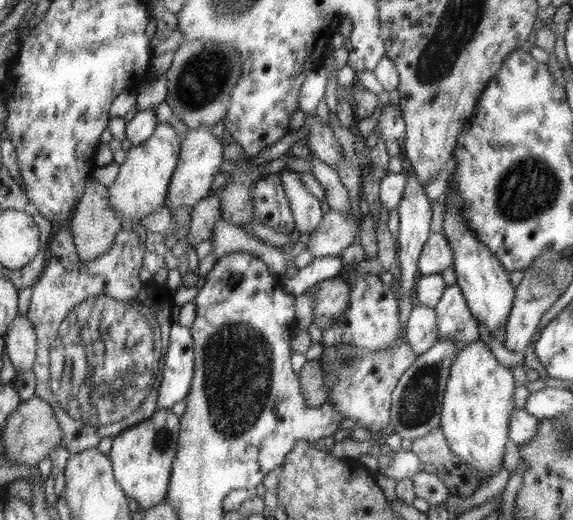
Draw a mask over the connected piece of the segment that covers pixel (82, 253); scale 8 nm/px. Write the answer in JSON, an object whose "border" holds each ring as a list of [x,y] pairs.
{"border":[[[92,180],[92,183],[87,183],[84,197],[76,206],[75,215],[69,220],[69,224],[73,229],[74,242],[78,246],[79,259],[86,263],[99,258],[111,249],[124,222],[116,214],[116,209],[111,206],[110,188],[106,188],[97,180]]]}

